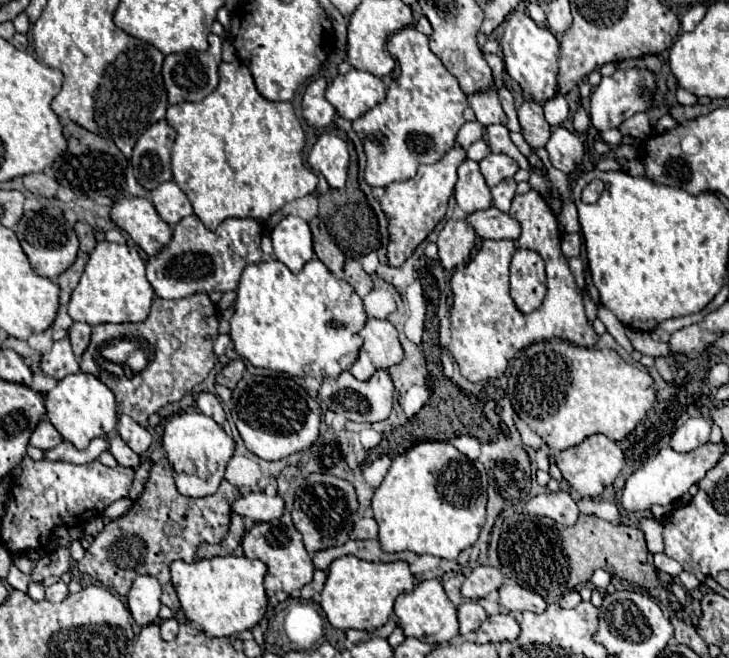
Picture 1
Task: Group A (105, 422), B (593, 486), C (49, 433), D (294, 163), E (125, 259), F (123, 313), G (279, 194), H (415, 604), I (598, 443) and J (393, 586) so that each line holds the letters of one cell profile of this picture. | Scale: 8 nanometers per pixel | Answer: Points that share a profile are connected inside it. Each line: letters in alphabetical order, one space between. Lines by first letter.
A
B I
C
D G
E F
H
J

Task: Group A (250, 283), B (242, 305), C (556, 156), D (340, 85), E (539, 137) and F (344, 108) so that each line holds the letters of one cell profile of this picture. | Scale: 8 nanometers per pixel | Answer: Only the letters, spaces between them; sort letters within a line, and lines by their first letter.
A B
C
D F
E

